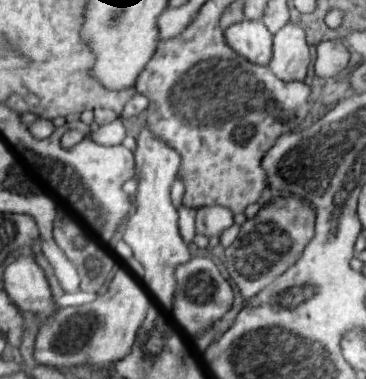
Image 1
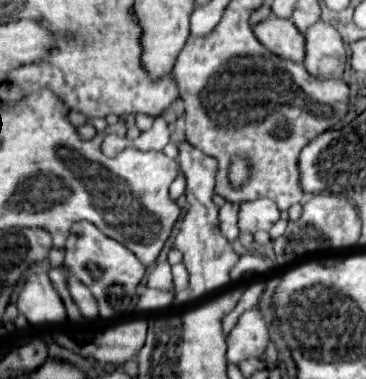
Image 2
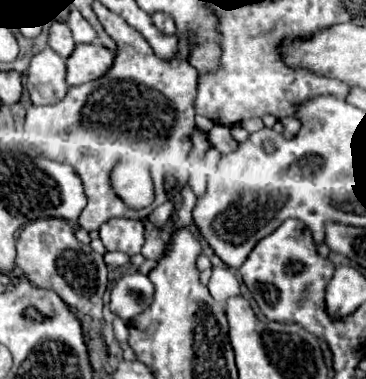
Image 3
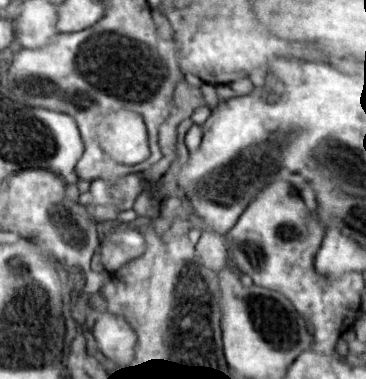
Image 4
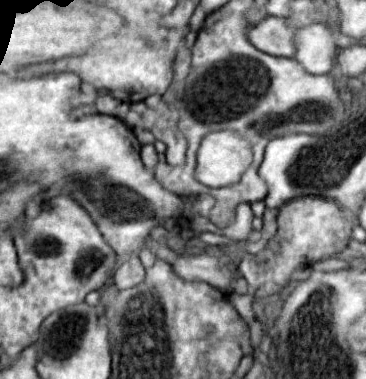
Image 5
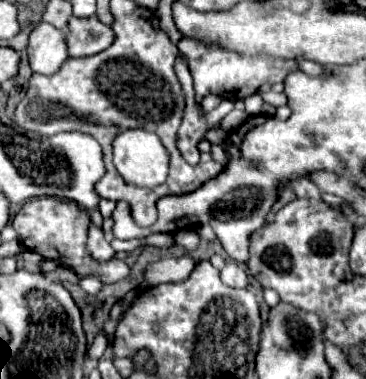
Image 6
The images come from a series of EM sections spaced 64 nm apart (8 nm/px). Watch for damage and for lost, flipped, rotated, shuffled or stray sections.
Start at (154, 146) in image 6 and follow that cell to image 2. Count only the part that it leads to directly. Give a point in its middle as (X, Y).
(239, 171)

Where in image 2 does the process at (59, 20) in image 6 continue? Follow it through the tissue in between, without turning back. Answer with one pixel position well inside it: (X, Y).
(309, 11)

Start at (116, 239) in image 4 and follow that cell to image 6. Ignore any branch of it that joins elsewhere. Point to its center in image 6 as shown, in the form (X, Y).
(173, 271)

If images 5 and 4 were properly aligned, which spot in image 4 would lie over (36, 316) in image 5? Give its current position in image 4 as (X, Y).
(300, 301)

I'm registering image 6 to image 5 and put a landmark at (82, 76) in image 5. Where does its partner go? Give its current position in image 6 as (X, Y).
(283, 76)

